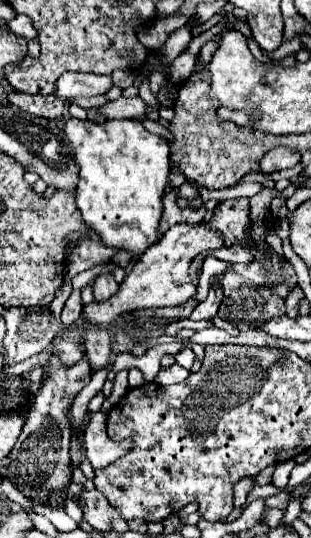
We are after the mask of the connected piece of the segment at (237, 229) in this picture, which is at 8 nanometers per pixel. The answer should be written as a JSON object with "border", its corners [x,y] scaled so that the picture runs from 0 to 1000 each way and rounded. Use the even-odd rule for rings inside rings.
{"border":[[[743,370],[717,374],[711,385],[691,388],[678,418],[723,437],[723,459],[743,459],[756,448],[788,444],[801,429],[801,370]]]}

